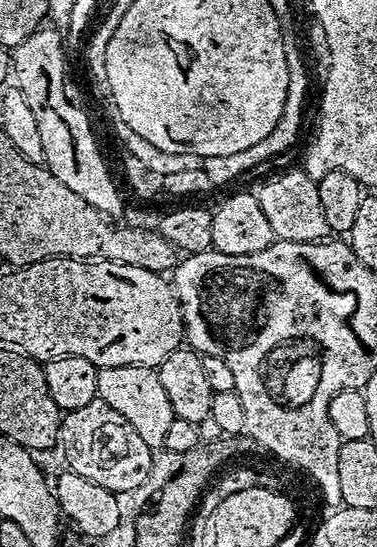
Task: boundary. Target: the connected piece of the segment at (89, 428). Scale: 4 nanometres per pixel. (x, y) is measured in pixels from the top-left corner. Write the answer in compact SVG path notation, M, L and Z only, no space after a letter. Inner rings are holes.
M93 400L88 402L88 406L80 406L80 410L65 413L58 438L60 449L66 455L65 467L69 471L115 494L136 490L148 478L152 468L152 449L146 445L144 438L140 438L140 434L136 434L128 418L124 418L120 410L112 410L112 406L103 400Z

